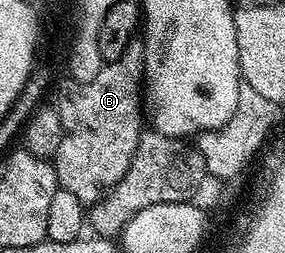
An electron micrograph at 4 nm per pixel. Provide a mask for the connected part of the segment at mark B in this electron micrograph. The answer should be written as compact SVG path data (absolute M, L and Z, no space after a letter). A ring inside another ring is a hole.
M143 36L133 37L126 51L116 61L105 63L98 75L90 79L90 83L78 83L65 80L60 94L54 101L54 107L62 119L62 143L58 143L58 151L54 158L56 167L56 184L59 188L70 191L86 207L96 205L126 175L126 167L134 159L134 151L140 142L142 126L142 86L144 83L144 39Z

